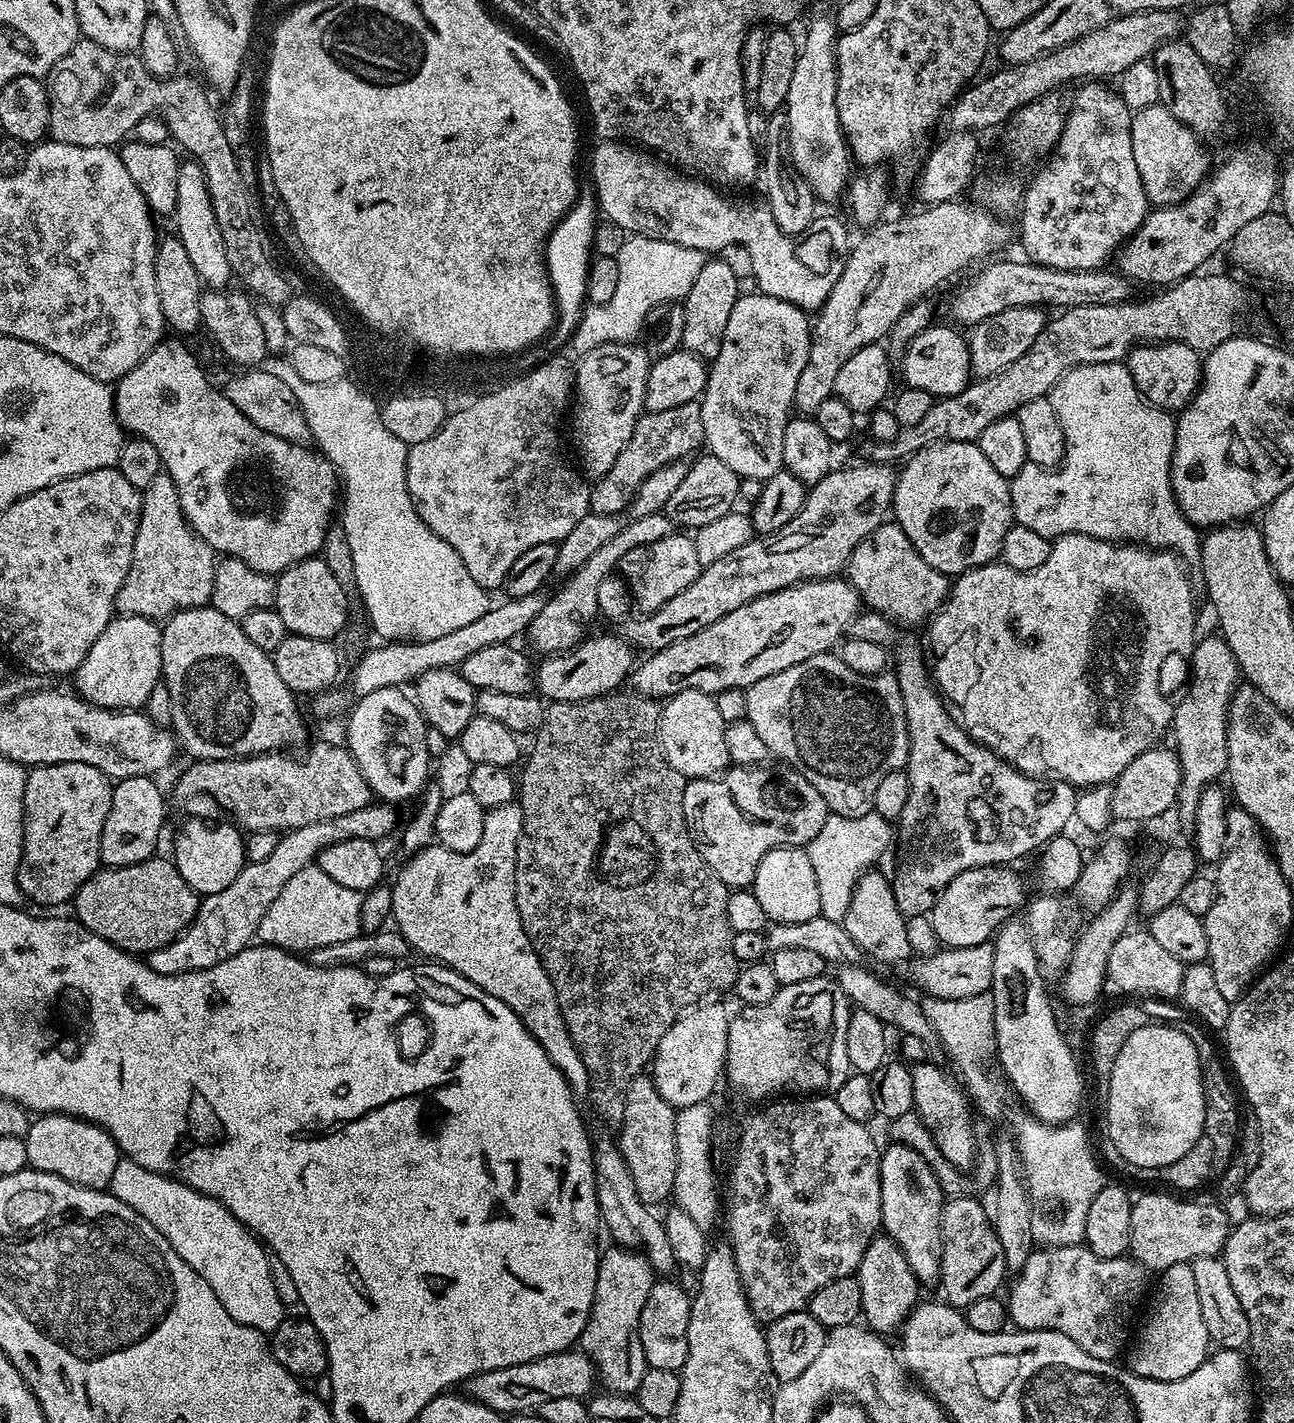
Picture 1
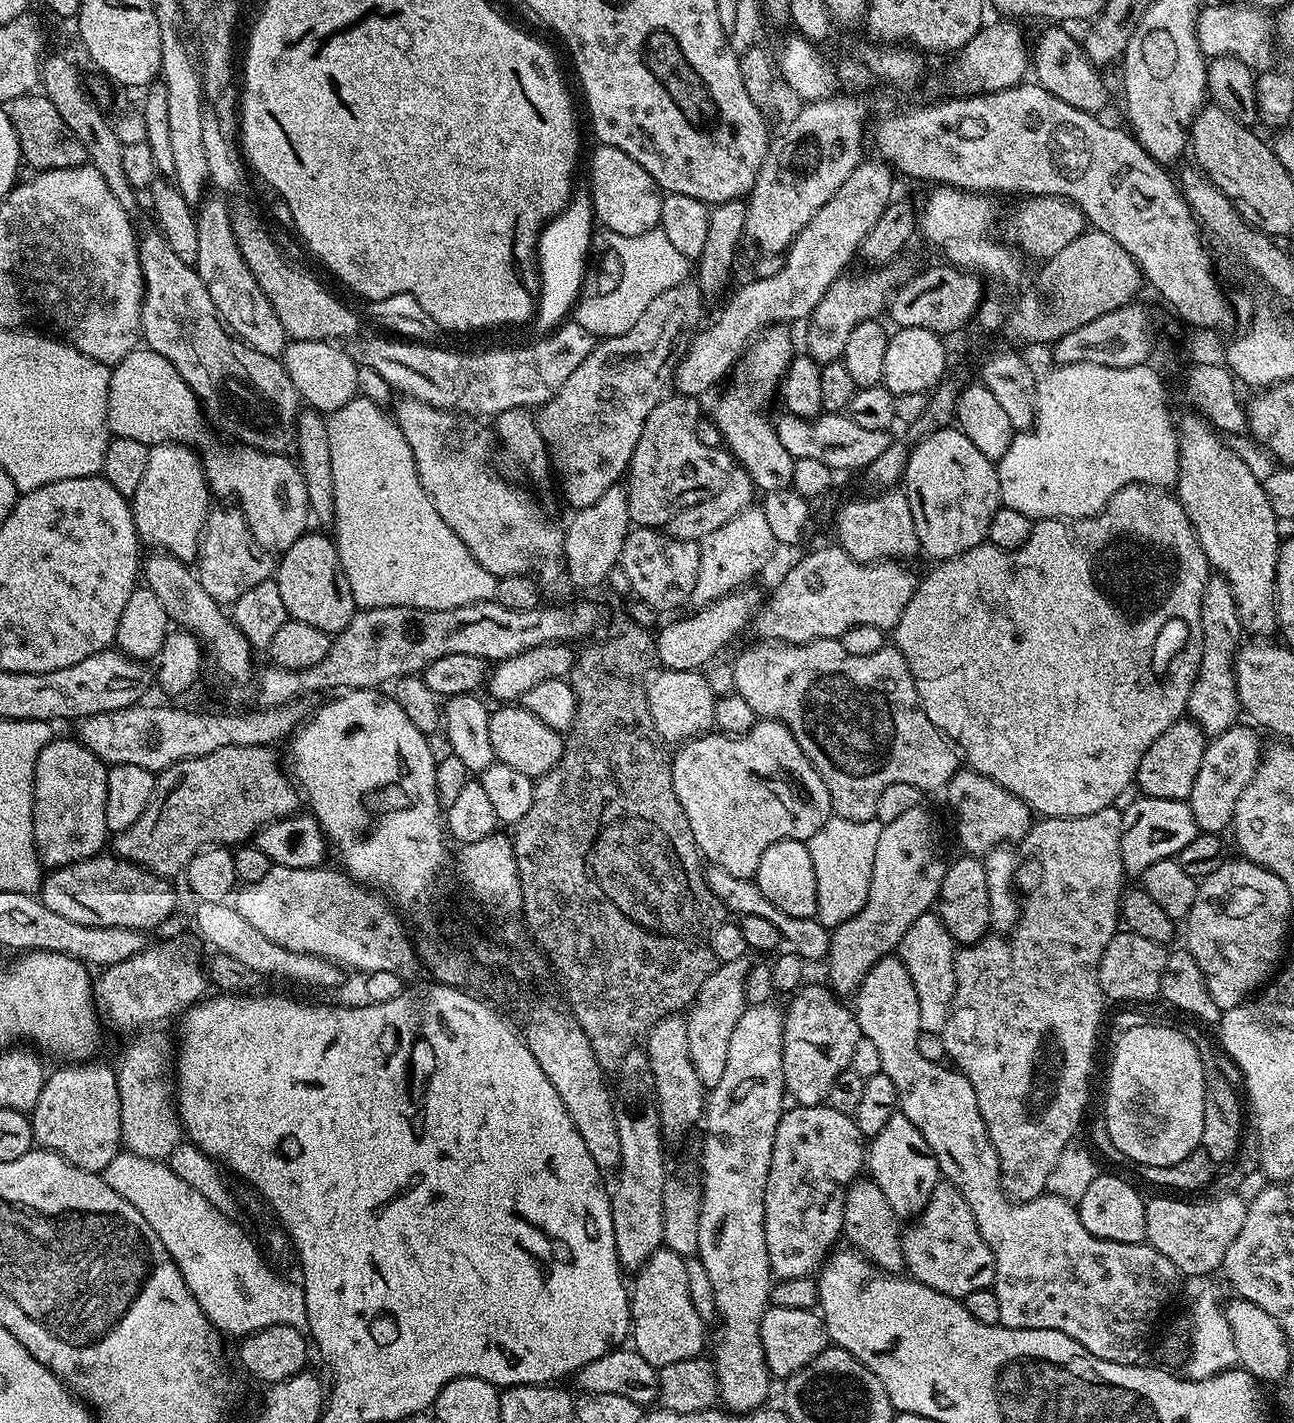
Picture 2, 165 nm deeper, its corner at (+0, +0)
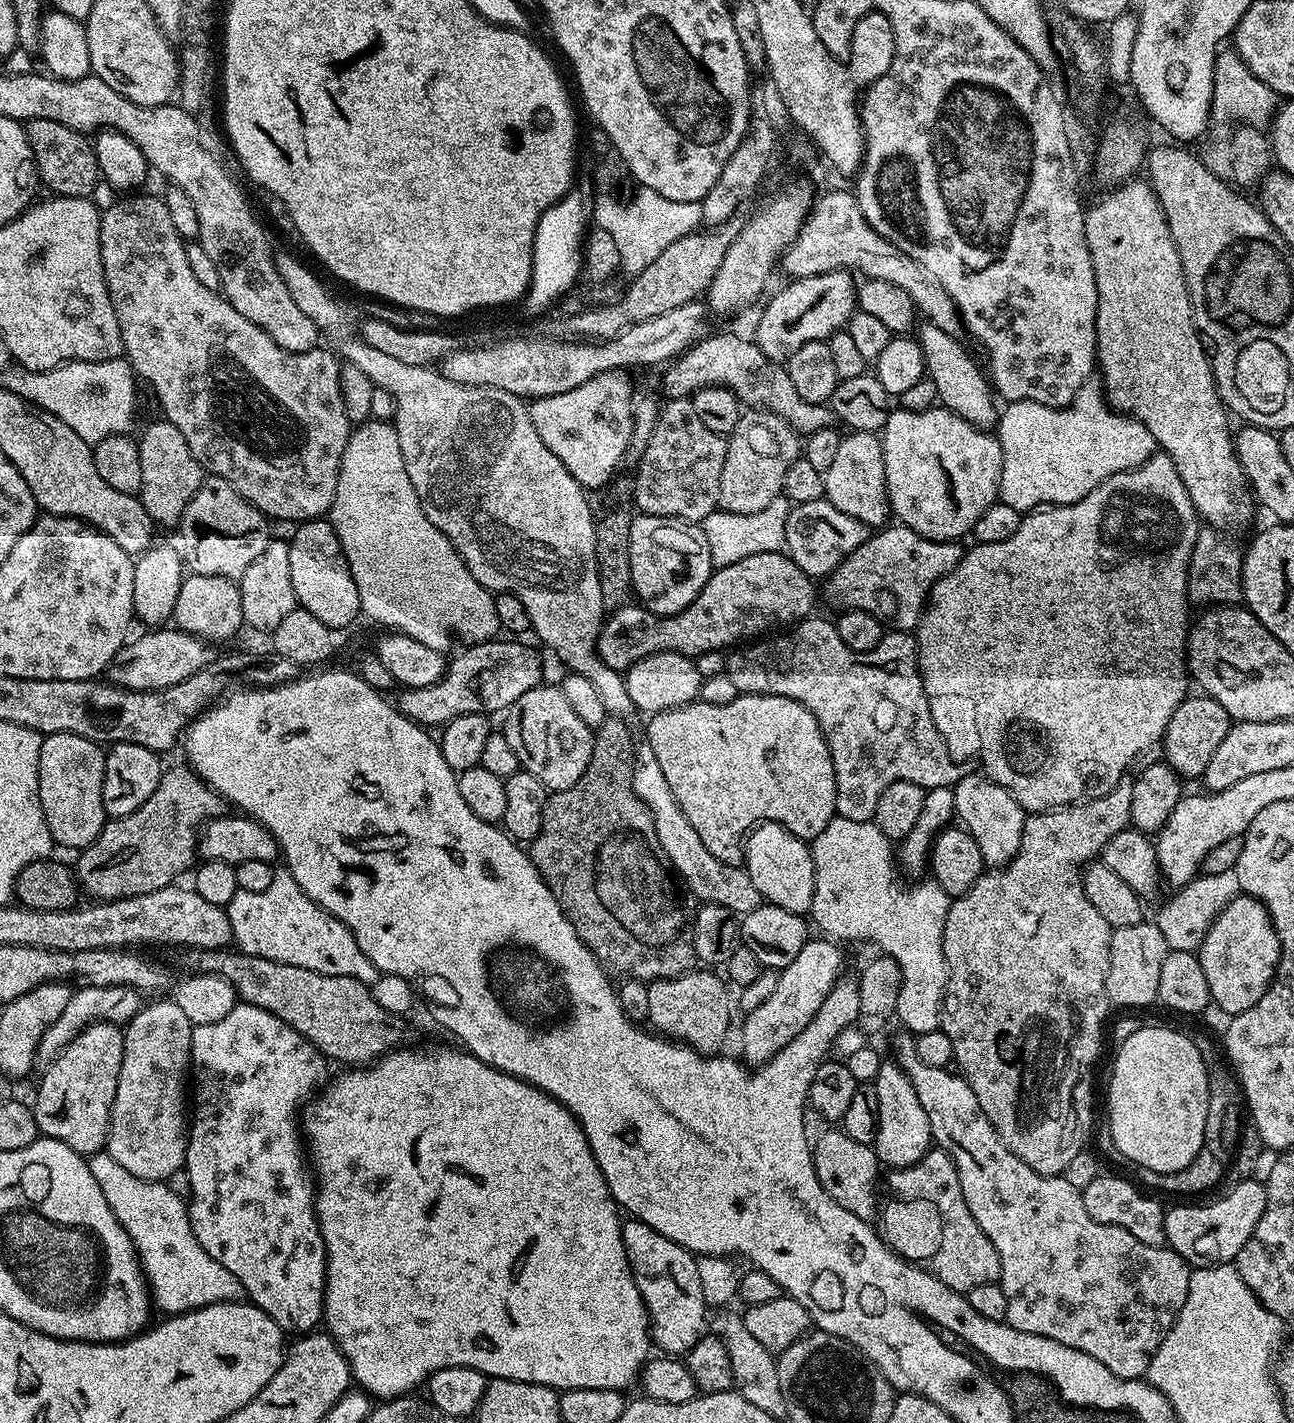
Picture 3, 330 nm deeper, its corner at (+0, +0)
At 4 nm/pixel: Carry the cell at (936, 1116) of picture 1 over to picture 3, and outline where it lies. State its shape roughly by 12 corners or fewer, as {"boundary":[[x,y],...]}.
{"boundary":[[900,1030],[935,1147],[998,1250],[1008,1325],[1141,1379],[1186,1302]]}

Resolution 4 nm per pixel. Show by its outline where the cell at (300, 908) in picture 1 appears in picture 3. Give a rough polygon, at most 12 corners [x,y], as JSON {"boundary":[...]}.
{"boundary":[[286,870],[226,911],[241,952],[369,986],[352,931]]}

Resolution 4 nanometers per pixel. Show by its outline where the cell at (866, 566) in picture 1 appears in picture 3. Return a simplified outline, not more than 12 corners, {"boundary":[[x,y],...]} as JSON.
{"boundary":[[849,431],[823,499],[858,522],[890,516],[883,439]]}

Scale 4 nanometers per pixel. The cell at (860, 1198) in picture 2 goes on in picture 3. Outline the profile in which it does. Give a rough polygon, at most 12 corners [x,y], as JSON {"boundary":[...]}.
{"boundary":[[839,1127],[811,1145],[818,1182],[850,1214],[878,1216],[882,1165]]}

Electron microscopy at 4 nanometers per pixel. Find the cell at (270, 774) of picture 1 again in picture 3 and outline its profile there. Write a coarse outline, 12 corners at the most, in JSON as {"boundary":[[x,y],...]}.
{"boundary":[[187,766],[109,819],[74,863],[96,902],[150,894],[198,860],[226,801]]}

